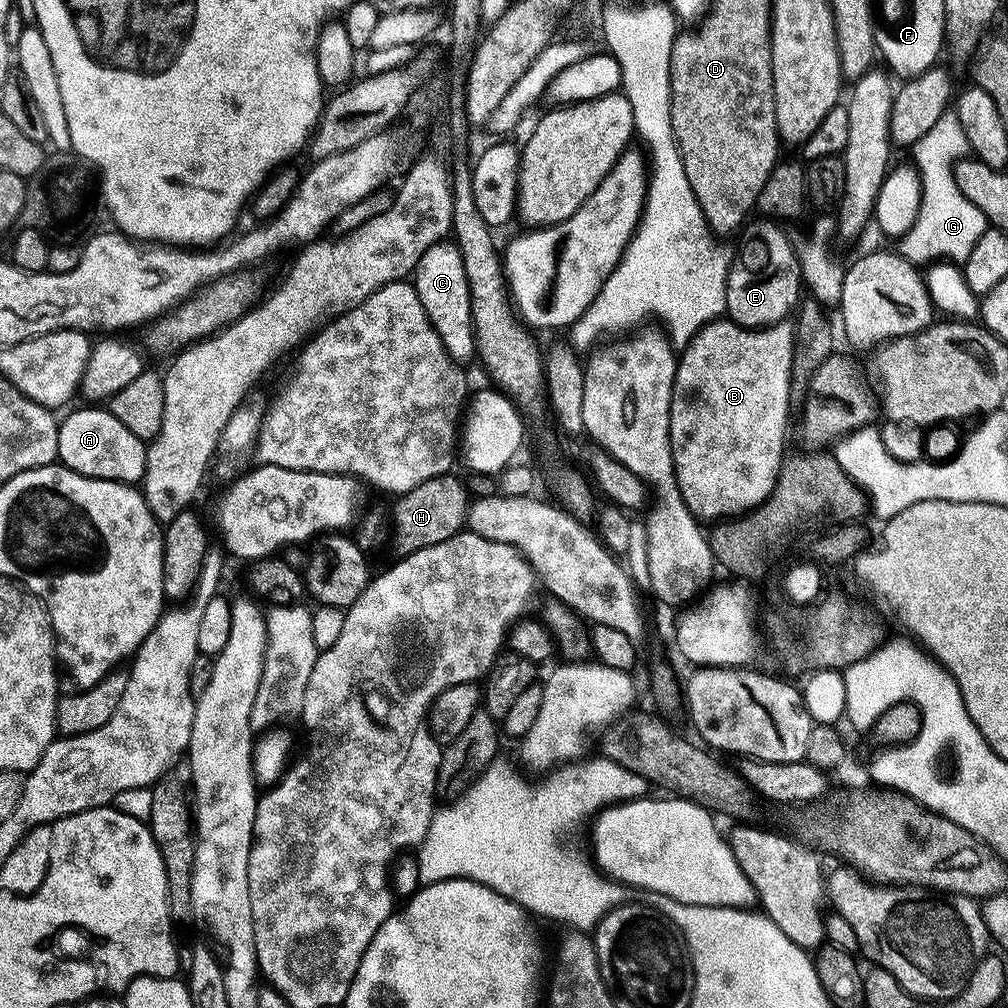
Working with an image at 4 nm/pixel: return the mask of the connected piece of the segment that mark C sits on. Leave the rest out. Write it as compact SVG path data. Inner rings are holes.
M449 241L431 247L416 268L414 285L433 328L454 362L465 364L464 362L472 358L474 360L477 355L477 344L471 290L459 247Z

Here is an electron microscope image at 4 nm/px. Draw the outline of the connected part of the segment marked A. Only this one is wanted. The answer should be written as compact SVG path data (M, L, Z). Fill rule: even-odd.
M84 406L77 412L69 411L68 417L60 420L58 434L59 463L69 468L74 474L85 476L91 480L105 480L115 484L136 486L141 483L146 474L148 461L148 444L130 434L118 418L114 418L111 410L100 406Z

